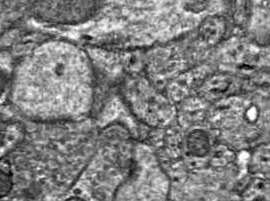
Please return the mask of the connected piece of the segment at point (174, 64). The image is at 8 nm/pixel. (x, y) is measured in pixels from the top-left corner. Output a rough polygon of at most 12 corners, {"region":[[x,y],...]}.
{"region":[[227,16],[145,49],[144,74],[164,92],[224,39]]}

